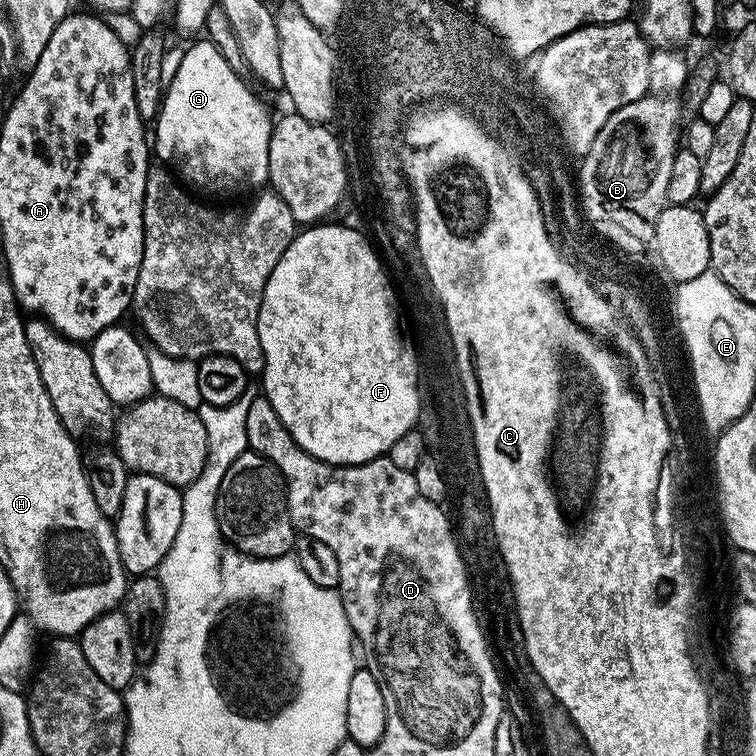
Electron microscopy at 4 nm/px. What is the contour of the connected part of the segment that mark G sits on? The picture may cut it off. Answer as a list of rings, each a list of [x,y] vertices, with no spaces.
[[[200,38],[189,44],[192,45],[184,48],[182,66],[178,66],[174,82],[166,86],[160,115],[154,121],[155,159],[157,156],[161,165],[175,170],[185,185],[193,184],[204,192],[217,192],[220,196],[228,196],[231,192],[248,192],[251,188],[263,189],[268,184],[268,155],[273,117],[268,117],[263,102],[244,85],[245,77],[235,72],[230,62],[226,62],[226,58],[218,54],[211,40]]]

